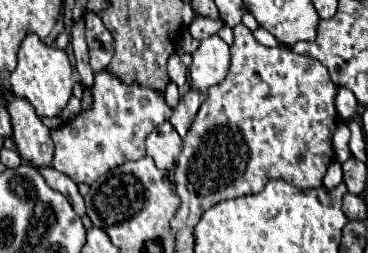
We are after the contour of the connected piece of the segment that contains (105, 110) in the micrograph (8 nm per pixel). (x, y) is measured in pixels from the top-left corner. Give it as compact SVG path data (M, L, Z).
M107 70L95 76L91 92L93 108L83 110L77 118L51 132L51 138L55 142L53 168L67 174L77 184L91 184L107 170L121 166L127 160L143 158L147 134L151 132L151 128L171 116L171 108L165 104L161 92L151 92L149 88L139 88L137 84L127 86Z

